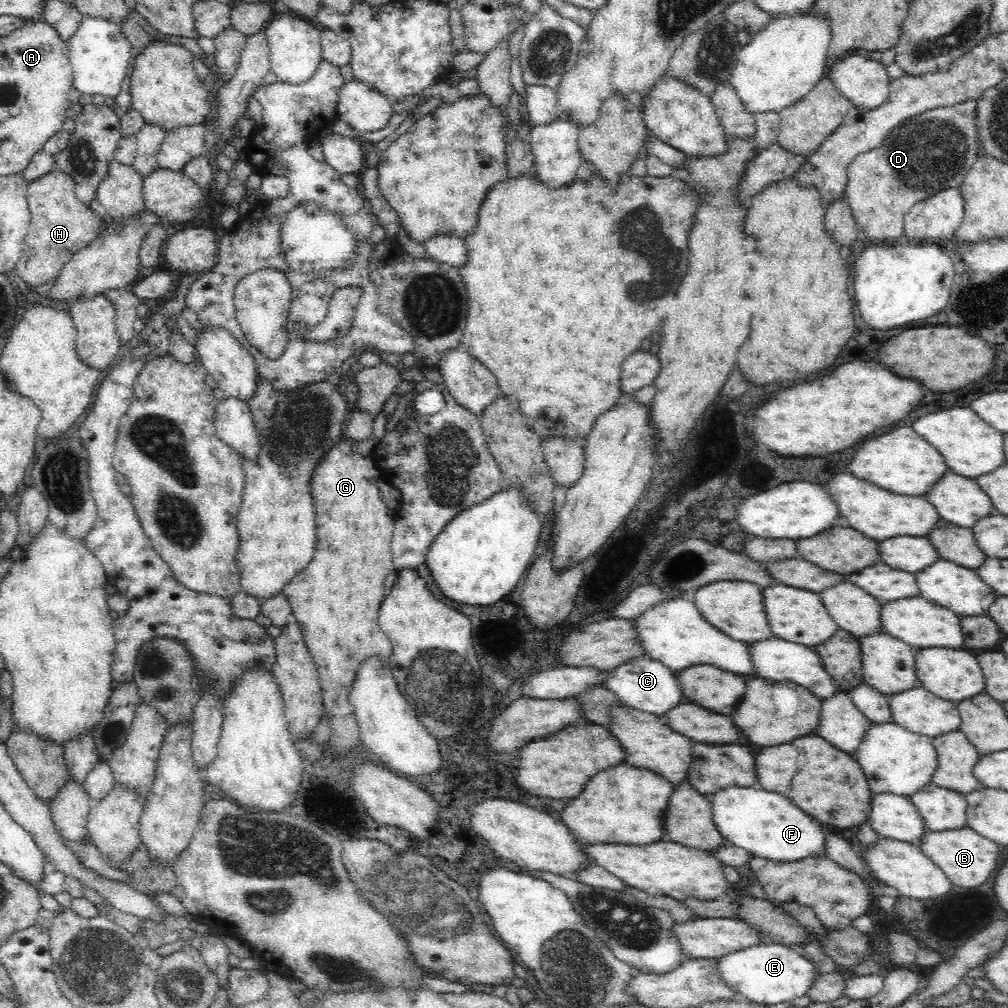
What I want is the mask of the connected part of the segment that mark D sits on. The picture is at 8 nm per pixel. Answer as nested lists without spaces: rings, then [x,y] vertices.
[[[976,101],[966,102],[932,110],[912,116],[889,133],[878,148],[859,154],[849,164],[845,195],[860,228],[861,236],[868,242],[897,242],[904,237],[904,217],[912,205],[934,196],[941,189],[956,188],[962,184],[969,168],[976,162],[979,151],[977,126],[975,123]]]

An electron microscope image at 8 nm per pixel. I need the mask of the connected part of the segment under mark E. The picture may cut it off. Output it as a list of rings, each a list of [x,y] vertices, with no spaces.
[[[778,943],[752,944],[749,948],[726,953],[725,956],[714,960],[717,960],[713,965],[716,978],[720,979],[728,990],[740,995],[742,1000],[764,1006],[788,1002],[804,996],[806,990],[818,977],[811,961],[801,956],[795,948]]]

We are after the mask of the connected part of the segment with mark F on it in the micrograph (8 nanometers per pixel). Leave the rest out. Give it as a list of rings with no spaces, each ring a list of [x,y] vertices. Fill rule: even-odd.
[[[729,785],[709,795],[712,821],[726,844],[776,862],[792,862],[813,855],[825,855],[826,832],[816,820],[800,812],[786,796],[760,786]]]

